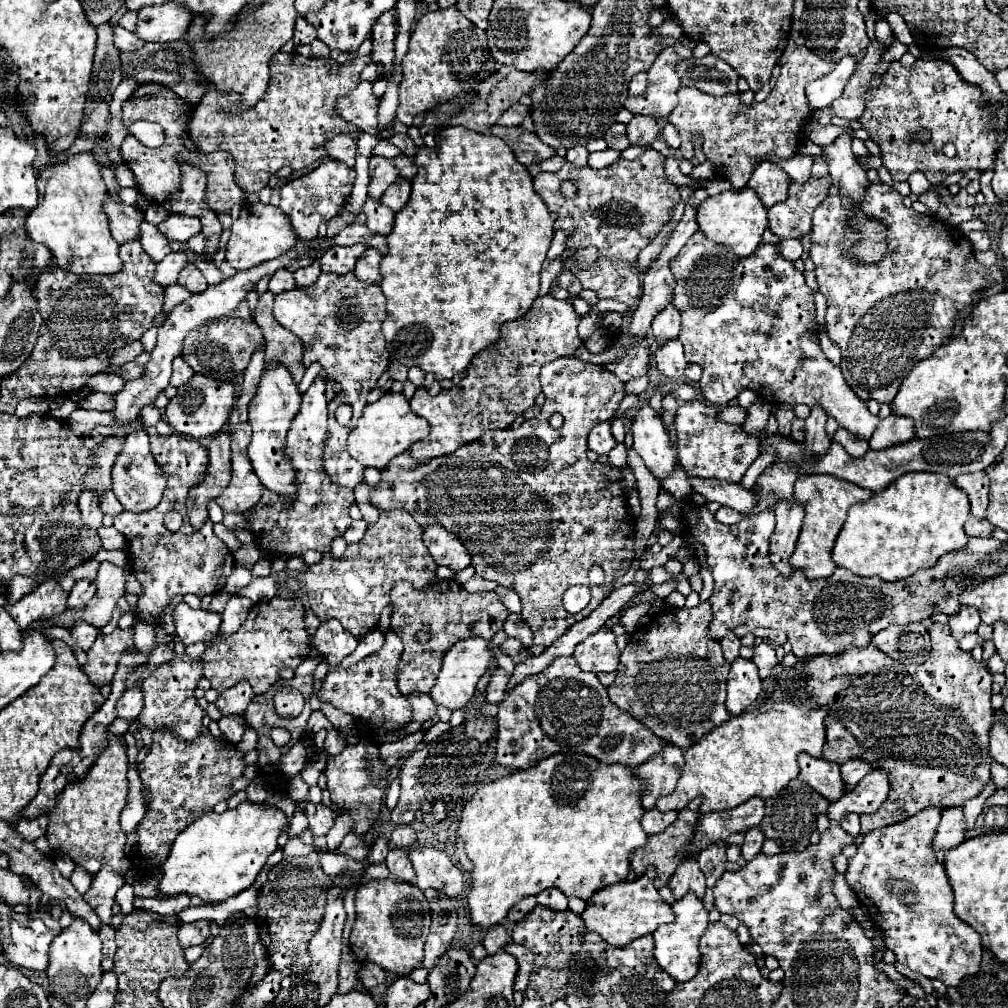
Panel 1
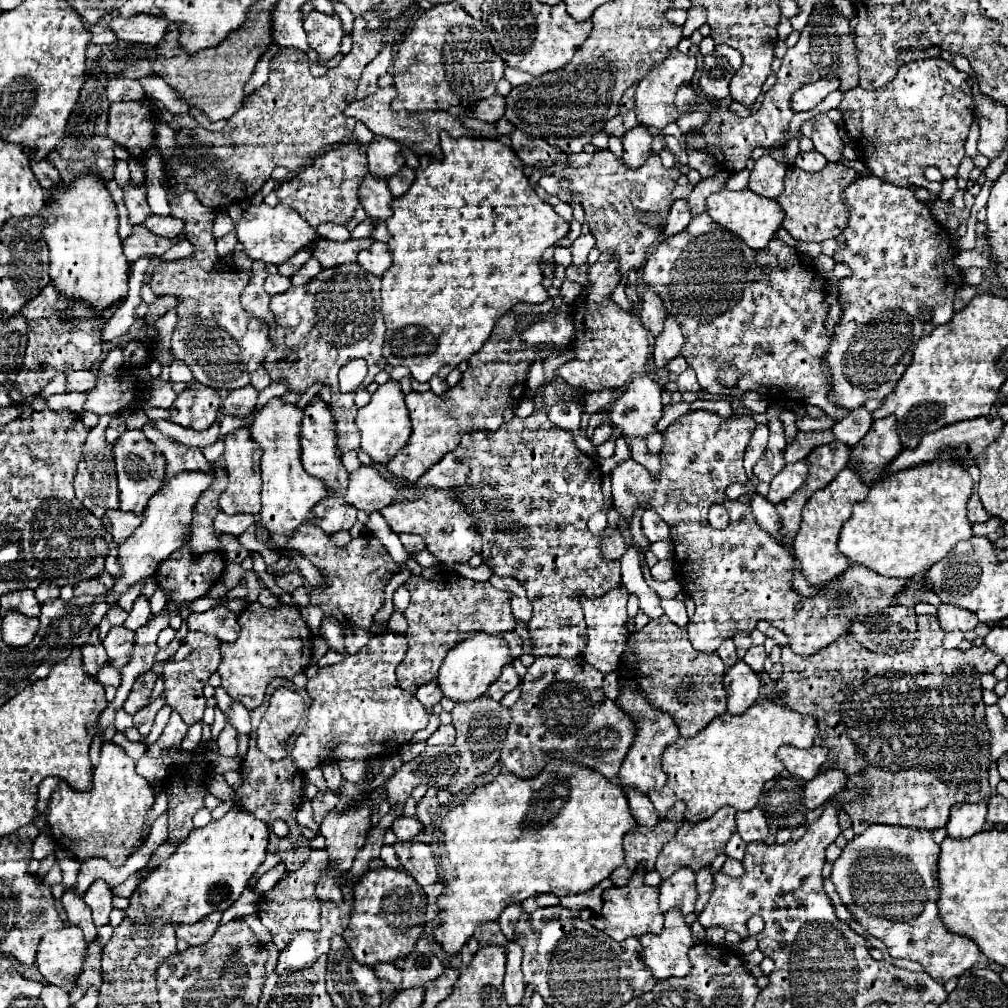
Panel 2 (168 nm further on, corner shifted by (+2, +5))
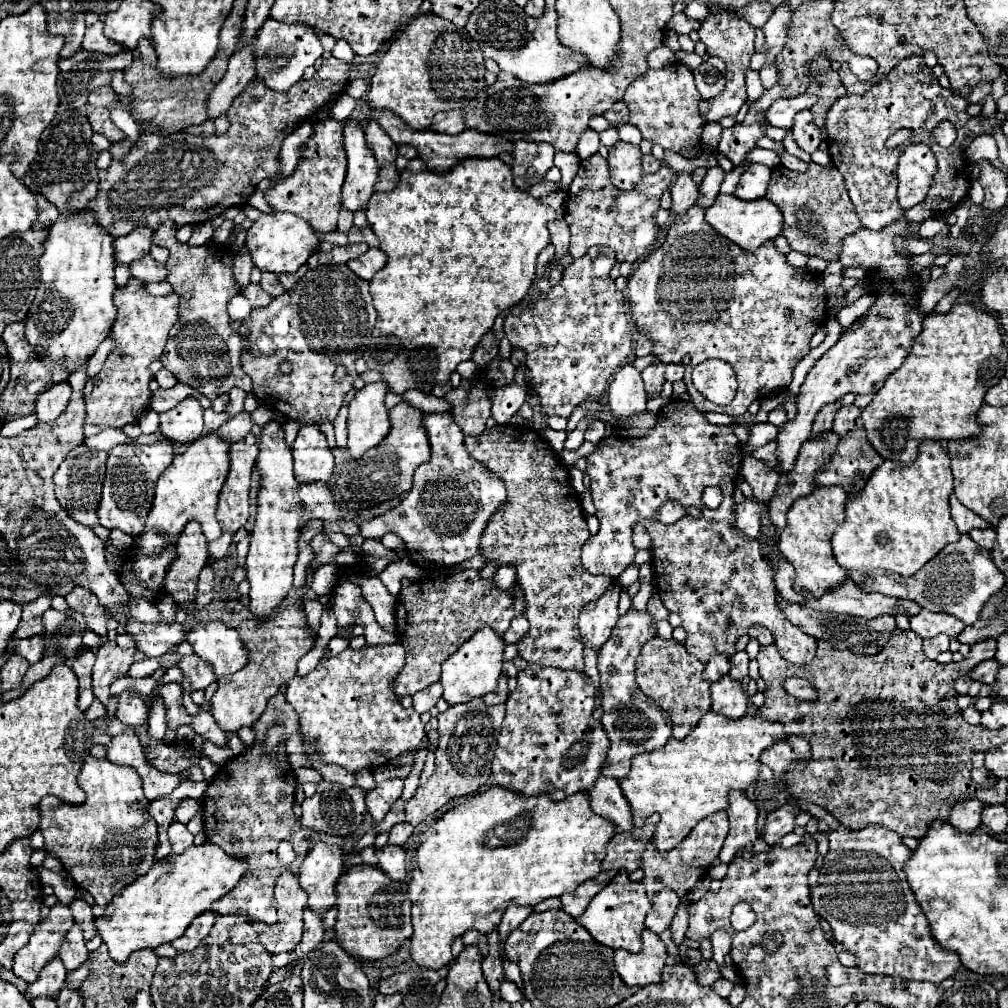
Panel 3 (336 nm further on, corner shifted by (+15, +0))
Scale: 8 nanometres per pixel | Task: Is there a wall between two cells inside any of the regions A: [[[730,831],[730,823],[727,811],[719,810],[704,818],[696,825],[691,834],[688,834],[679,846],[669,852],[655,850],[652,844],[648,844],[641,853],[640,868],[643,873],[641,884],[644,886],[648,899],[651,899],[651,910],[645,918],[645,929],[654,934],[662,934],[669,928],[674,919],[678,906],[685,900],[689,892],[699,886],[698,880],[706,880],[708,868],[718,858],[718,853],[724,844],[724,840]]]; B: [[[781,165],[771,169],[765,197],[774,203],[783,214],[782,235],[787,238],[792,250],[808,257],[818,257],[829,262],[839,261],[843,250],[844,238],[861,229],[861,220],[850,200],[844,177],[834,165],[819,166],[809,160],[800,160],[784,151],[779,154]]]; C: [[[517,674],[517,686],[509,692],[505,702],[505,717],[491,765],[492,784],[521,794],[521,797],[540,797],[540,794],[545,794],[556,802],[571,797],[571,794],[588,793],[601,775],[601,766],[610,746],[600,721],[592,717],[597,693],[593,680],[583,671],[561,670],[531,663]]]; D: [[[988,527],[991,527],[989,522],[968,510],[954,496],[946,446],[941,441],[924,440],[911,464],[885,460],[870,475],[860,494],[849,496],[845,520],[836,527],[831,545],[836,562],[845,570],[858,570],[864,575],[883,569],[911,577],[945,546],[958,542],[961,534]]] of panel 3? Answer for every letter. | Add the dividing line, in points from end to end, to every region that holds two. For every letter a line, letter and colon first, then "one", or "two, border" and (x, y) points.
A: two, border (651, 899), (663, 888), (667, 888), (671, 889), (681, 900)
B: two, border (808, 160), (807, 168), (804, 170), (795, 171), (780, 165)
C: one
D: two, border (952, 494), (948, 499), (950, 514), (955, 526), (961, 533)

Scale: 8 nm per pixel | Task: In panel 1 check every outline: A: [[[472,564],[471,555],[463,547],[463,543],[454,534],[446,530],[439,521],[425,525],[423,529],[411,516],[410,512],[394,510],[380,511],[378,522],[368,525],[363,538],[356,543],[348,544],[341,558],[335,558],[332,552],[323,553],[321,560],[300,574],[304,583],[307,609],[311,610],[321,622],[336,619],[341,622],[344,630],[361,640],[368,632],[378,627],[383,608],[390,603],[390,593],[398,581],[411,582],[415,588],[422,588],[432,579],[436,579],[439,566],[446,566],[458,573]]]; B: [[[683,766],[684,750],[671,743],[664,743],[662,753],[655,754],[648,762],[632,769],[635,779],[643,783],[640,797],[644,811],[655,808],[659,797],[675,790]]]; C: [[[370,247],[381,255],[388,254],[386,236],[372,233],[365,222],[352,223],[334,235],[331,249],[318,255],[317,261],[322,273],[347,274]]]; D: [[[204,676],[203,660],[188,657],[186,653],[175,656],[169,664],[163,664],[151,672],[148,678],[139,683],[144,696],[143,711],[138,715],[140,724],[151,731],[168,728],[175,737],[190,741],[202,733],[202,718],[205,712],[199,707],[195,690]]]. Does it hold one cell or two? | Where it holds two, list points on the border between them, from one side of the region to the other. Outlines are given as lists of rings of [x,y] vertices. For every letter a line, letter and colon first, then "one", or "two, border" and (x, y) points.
A: two, border (423, 529), (421, 539), (427, 552), (438, 564)
B: one
C: two, border (332, 245), (359, 242), (369, 247)
D: one

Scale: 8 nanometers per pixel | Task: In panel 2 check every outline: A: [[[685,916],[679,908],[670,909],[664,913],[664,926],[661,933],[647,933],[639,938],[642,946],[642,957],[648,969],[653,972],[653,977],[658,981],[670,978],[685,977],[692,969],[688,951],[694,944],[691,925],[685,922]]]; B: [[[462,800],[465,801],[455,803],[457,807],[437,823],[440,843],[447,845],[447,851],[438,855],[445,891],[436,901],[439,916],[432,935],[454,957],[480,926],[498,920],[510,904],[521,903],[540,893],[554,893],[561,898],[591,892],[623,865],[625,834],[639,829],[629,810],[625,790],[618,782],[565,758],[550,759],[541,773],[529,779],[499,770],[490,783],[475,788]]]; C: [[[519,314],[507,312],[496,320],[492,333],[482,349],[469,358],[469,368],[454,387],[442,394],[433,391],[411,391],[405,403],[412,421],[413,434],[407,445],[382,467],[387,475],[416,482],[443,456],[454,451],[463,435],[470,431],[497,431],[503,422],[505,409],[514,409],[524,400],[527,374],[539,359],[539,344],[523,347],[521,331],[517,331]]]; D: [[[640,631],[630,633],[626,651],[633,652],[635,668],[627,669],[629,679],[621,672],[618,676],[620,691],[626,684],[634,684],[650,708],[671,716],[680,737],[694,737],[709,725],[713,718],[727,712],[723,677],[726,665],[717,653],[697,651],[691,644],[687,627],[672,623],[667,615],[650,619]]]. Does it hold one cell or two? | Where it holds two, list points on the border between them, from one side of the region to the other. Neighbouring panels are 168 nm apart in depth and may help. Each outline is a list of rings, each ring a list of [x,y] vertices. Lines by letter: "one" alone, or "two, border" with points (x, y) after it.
A: one
B: one
C: one
D: one

